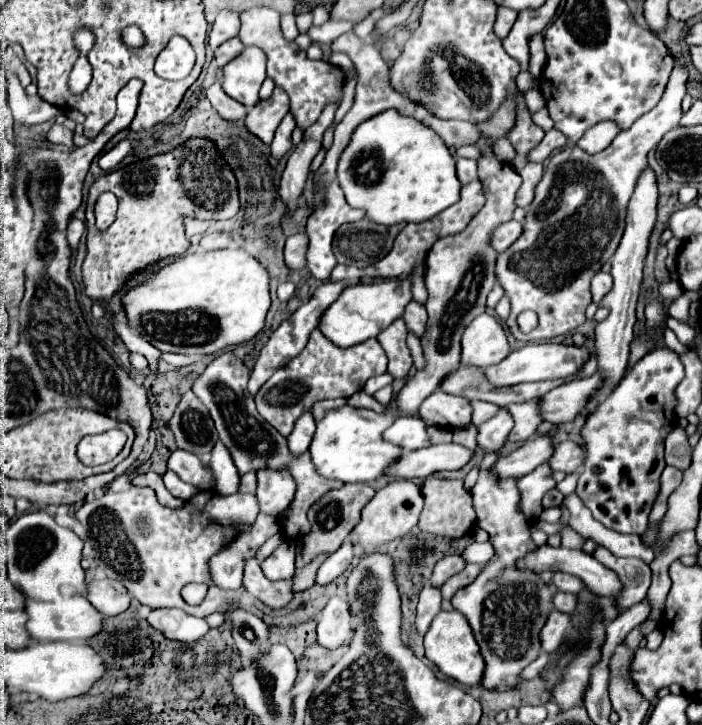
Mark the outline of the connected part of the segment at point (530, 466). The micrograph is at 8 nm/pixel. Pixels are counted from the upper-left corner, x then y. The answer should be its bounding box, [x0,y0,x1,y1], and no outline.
[490,436,554,478]

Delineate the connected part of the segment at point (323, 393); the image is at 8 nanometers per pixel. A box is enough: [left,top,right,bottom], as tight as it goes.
[256,328,388,434]

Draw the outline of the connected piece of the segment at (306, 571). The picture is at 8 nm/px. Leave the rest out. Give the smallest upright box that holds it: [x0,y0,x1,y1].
[294,556,326,590]

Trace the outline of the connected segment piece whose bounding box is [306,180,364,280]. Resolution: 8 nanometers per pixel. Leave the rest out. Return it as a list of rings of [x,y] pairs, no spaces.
[[[334,180],[328,190],[326,190],[326,200],[320,208],[316,208],[310,218],[308,218],[308,226],[306,226],[306,234],[308,234],[308,252],[306,252],[306,266],[308,270],[312,272],[312,276],[316,276],[318,280],[328,280],[332,268],[336,266],[336,258],[334,258],[334,252],[332,252],[332,238],[334,238],[334,232],[344,224],[344,222],[350,222],[350,220],[360,220],[364,218],[364,210],[356,210],[352,206],[348,206],[348,202],[344,200],[344,192],[338,184],[338,180]]]

